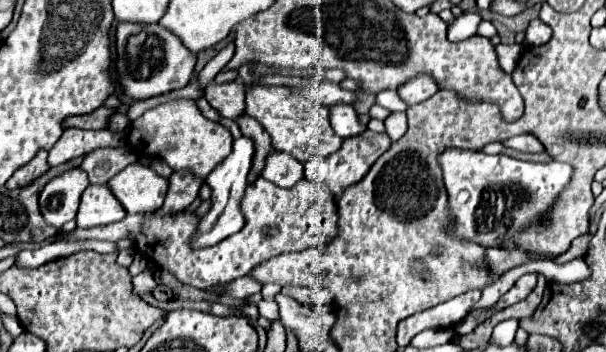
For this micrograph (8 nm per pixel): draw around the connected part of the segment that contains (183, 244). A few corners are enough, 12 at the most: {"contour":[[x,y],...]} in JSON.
{"contour":[[262,176],[244,226],[196,250],[200,216],[130,214],[56,242],[130,240],[180,284],[206,290],[260,262],[338,238],[332,194]]}

